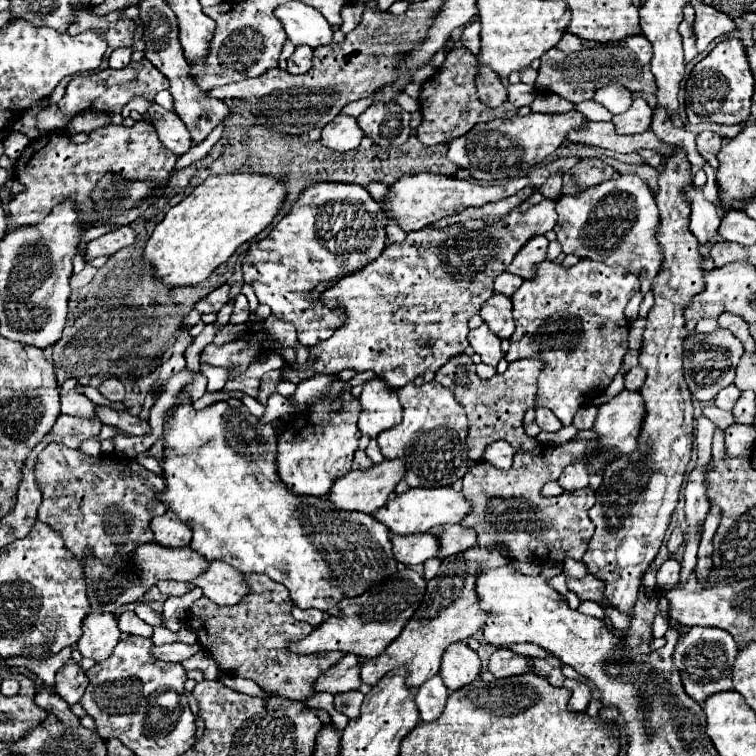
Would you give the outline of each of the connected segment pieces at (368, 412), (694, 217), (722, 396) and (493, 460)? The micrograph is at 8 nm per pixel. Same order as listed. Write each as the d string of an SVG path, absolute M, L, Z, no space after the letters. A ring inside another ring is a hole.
M372 379L364 385L360 405L362 411L358 427L364 435L372 439L402 421L402 405L398 401L398 395L382 379Z
M694 185L688 187L688 201L692 207L690 231L694 233L694 237L698 239L700 245L712 247L714 243L710 243L710 241L714 237L718 237L718 225L720 225L720 213L718 213L716 205L706 201L702 191L696 189Z
M730 385L730 387L726 387L726 389L722 389L718 395L716 395L716 405L718 407L734 407L734 403L738 401L738 397L740 397L740 391L734 387L734 385Z
M494 441L490 447L486 447L484 459L490 465L498 467L498 469L510 469L514 453L516 453L516 449L510 443L506 443L506 441Z

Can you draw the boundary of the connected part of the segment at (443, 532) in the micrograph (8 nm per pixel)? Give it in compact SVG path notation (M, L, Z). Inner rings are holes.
M464 525L434 527L434 531L430 531L430 533L436 533L436 535L440 535L438 539L442 539L442 555L438 555L440 559L458 555L458 553L474 547L476 539L478 539L478 533Z

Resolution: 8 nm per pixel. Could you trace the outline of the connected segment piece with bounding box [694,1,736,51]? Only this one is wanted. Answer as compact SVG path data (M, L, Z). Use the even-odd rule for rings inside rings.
M696 1L694 9L696 9L694 37L696 37L698 51L704 51L716 37L732 33L736 29L734 21L728 15L724 15L722 11L716 11L710 5L704 5L702 1Z

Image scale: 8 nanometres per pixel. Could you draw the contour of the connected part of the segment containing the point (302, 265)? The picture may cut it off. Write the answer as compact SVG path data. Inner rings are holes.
M314 183L298 195L296 203L290 207L286 217L282 217L276 223L276 227L270 231L266 239L260 239L258 243L250 245L246 257L242 259L244 281L254 287L258 301L268 305L278 319L292 323L296 327L298 341L304 347L318 345L320 341L328 339L334 333L334 329L342 323L344 315L324 307L320 299L308 299L306 293L314 289L316 283L320 281L338 279L342 275L358 271L368 261L374 261L386 247L386 231L384 231L386 225L388 221L382 215L382 211L378 211L378 203L368 195L368 191L362 185L326 183L326 195L324 195L324 185Z

